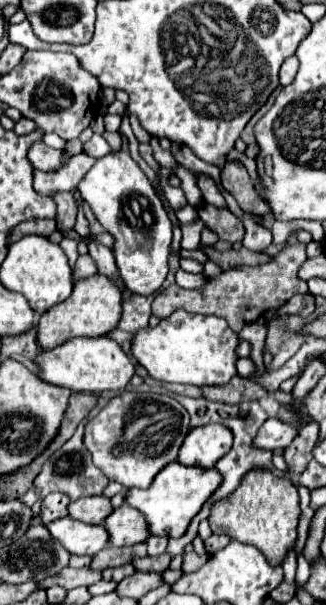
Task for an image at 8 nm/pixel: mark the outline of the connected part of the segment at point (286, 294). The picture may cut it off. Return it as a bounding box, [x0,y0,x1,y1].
[153,244,307,332]

